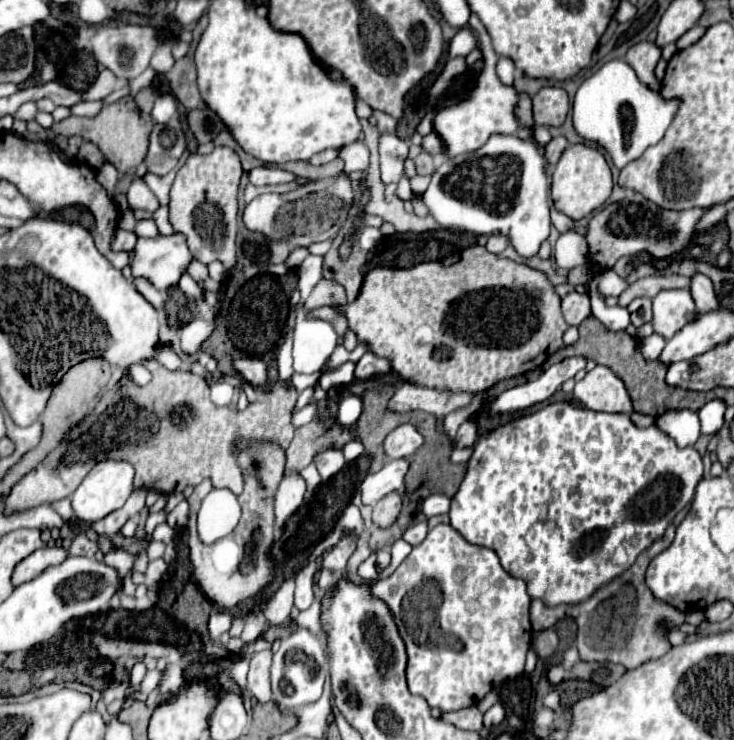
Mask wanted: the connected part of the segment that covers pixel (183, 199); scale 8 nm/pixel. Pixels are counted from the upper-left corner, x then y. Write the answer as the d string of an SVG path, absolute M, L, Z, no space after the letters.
M216 146L210 154L190 154L184 166L178 170L176 178L194 178L194 192L184 186L172 186L170 190L170 224L176 232L188 236L188 246L192 256L202 264L220 260L226 268L236 264L236 214L238 214L238 182L242 166L234 150L226 146Z

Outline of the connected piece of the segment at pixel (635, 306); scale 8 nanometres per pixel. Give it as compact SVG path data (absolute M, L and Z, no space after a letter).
M650 298L632 300L630 306L628 306L628 312L630 312L630 318L632 318L634 326L642 326L642 324L650 322L652 320L652 302L650 302Z

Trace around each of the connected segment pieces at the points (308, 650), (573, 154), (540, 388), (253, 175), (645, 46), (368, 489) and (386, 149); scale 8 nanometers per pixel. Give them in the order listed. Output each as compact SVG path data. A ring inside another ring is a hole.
M298 628L288 638L282 638L278 652L272 658L270 682L272 682L272 700L282 708L300 708L316 702L322 696L322 686L326 680L326 652L320 638L306 630Z
M572 144L562 152L562 158L554 166L550 196L554 208L562 214L570 216L572 220L580 220L588 216L594 208L602 206L612 192L612 172L602 152L584 144Z
M582 356L566 358L550 366L546 372L542 372L540 378L502 392L496 400L492 400L490 414L510 414L510 412L534 406L538 402L544 402L556 392L556 388L562 382L566 382L568 378L574 378L576 372L584 368L586 368L586 358Z
M260 166L248 172L248 178L254 186L266 186L266 184L282 184L282 182L294 182L294 174L284 172L280 168L272 168L272 166Z
M640 42L632 46L624 60L632 66L632 70L638 74L638 80L644 86L650 86L650 90L660 90L660 80L656 78L656 64L660 60L660 48L654 42Z
M390 460L376 474L368 474L362 480L362 502L376 504L386 494L404 488L404 476L410 468L408 460Z
M392 132L380 134L380 170L382 180L386 184L400 180L400 176L404 174L406 156L408 156L406 140L400 140Z

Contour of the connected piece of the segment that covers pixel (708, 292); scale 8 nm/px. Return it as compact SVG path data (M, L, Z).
M700 272L692 274L688 288L690 288L690 294L694 298L694 304L696 304L698 312L710 312L718 306L716 294L714 294L714 284L708 276L704 276Z

